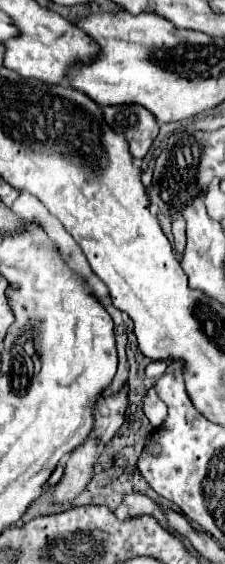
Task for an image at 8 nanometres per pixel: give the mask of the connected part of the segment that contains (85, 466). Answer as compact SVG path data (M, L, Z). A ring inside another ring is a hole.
M89 435L83 445L83 451L77 451L69 457L65 475L63 475L61 483L53 489L53 501L57 501L57 503L71 501L85 489L85 485L89 483L89 479L93 475L93 465L97 461L99 453L101 453L101 447L97 447L97 441Z

